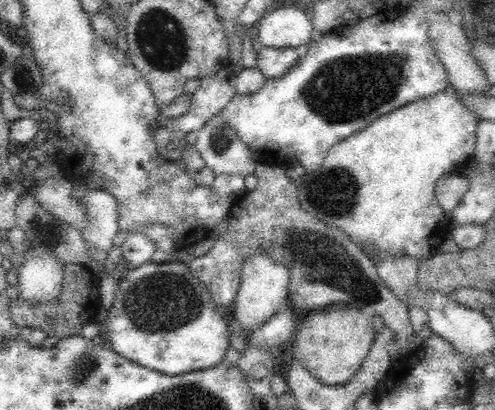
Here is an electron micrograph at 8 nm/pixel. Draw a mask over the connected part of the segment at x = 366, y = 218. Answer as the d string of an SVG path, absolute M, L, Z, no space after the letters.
M451 84L434 96L410 102L406 107L380 116L361 132L334 144L314 180L302 176L302 184L298 186L302 208L328 226L340 228L364 254L374 249L378 259L411 257L419 264L425 262L436 251L434 239L438 234L438 222L447 219L435 198L438 180L447 173L457 172L472 159L479 121L476 114L462 104Z

